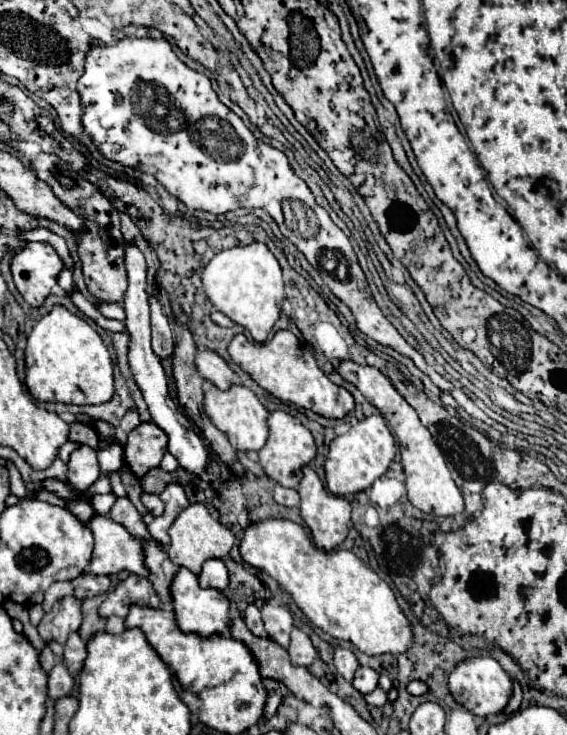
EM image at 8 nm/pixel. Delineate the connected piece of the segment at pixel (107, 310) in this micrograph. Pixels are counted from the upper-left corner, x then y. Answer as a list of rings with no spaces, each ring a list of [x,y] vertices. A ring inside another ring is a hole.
[[[123,303],[119,304],[103,304],[97,307],[99,312],[106,318],[125,321],[126,314]]]

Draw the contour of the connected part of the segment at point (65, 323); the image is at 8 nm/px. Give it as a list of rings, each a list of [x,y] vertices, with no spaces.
[[[61,305],[53,307],[53,311],[31,329],[25,347],[25,375],[29,393],[45,403],[99,405],[109,401],[115,391],[113,363],[99,333]]]

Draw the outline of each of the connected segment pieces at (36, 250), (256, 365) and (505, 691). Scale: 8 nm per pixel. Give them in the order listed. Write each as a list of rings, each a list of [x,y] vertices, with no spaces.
[[[29,243],[23,251],[15,253],[11,271],[25,301],[33,307],[41,307],[57,285],[63,261],[49,243]]]
[[[287,329],[277,331],[273,339],[265,343],[253,343],[253,341],[249,343],[247,337],[239,333],[229,343],[229,355],[231,361],[239,365],[247,375],[251,375],[251,379],[259,387],[263,387],[281,401],[291,401],[327,419],[343,419],[355,407],[353,395],[345,387],[331,383],[327,375],[317,367],[311,347]]]
[[[473,657],[473,659],[465,659],[463,663],[459,663],[451,671],[449,691],[455,697],[455,701],[459,705],[463,705],[465,709],[469,709],[473,715],[487,717],[487,715],[501,713],[507,707],[507,703],[511,699],[511,691],[513,691],[513,681],[501,669],[501,665],[495,659],[491,659],[491,657]]]

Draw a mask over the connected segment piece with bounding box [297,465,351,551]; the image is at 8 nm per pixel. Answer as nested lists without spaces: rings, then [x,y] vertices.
[[[303,467],[303,479],[297,487],[297,493],[301,495],[301,517],[307,523],[307,527],[311,529],[313,541],[319,549],[331,551],[335,549],[339,543],[343,543],[349,535],[349,521],[351,521],[351,503],[343,497],[335,497],[331,495],[321,479],[317,477],[317,473],[311,467]]]

